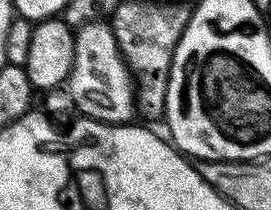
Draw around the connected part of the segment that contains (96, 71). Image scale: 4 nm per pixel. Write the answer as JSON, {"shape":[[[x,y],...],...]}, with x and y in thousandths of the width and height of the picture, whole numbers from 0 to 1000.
{"shape":[[[387,95],[314,105],[280,129],[266,176],[277,190],[277,267],[247,376],[247,433],[288,524],[280,538],[413,600],[487,586],[506,543],[498,376],[424,190],[413,119]]]}

